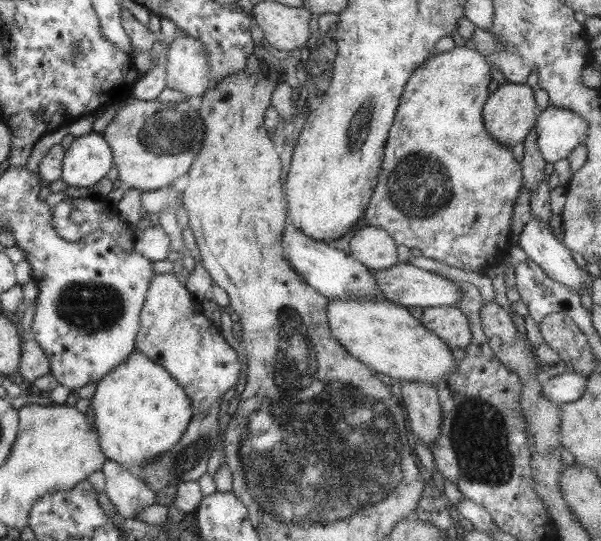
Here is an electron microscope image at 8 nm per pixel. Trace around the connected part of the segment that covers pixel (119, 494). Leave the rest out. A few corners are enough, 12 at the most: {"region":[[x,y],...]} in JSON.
{"region":[[107,460],[105,494],[130,519],[156,502],[143,479]]}

